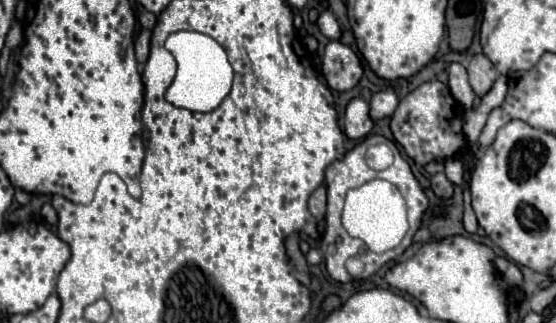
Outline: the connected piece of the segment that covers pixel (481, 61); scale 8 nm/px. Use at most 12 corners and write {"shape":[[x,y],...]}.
{"shape":[[485,54],[467,66],[469,84],[479,98],[497,80],[497,70]]}

